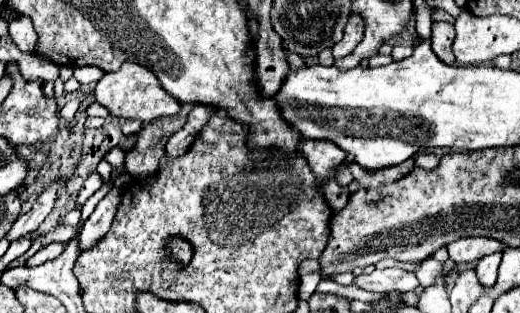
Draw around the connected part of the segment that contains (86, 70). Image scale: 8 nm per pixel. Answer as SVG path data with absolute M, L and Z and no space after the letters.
M75 67L75 79L81 85L89 85L89 83L97 83L105 73L97 67Z

